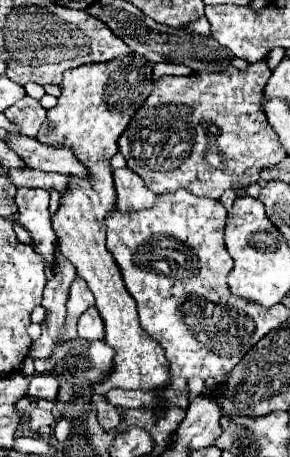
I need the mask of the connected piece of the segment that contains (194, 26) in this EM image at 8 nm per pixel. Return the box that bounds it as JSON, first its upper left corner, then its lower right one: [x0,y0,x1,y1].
[188,16,212,37]

